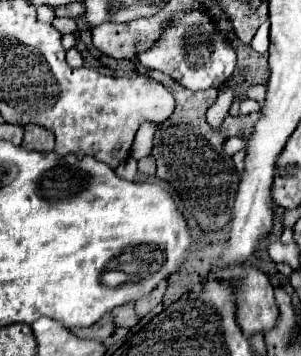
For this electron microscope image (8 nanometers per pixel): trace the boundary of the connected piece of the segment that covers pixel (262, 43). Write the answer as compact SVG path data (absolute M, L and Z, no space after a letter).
M266 21L266 23L262 23L258 27L258 31L256 31L256 35L254 35L252 43L250 43L254 51L258 51L258 53L266 53L268 51L268 29L270 29L270 21Z

